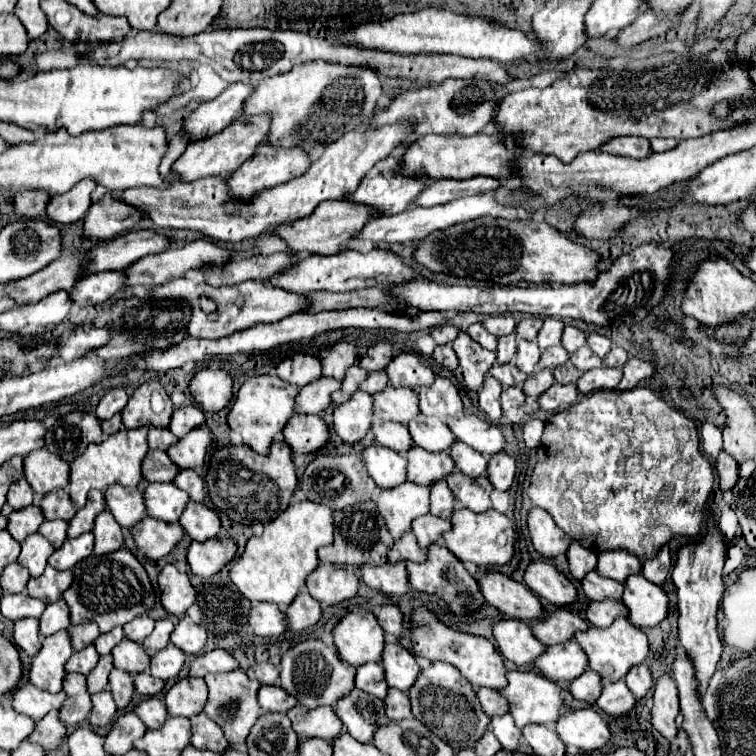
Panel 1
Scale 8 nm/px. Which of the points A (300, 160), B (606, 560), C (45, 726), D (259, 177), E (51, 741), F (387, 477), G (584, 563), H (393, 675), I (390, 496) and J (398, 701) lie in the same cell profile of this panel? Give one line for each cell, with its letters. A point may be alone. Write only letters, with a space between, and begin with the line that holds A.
A D
B
C E
F
G
H
I
J

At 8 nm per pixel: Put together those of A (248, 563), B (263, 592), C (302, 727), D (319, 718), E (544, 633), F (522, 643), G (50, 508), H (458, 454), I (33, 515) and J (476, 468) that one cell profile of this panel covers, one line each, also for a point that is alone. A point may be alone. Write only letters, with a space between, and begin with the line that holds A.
A B
C D
E
F
G
H J
I

